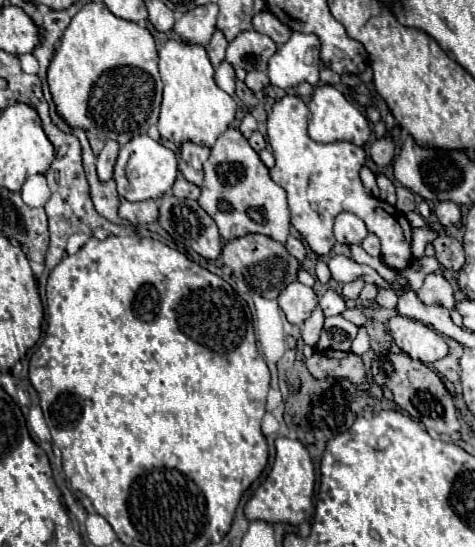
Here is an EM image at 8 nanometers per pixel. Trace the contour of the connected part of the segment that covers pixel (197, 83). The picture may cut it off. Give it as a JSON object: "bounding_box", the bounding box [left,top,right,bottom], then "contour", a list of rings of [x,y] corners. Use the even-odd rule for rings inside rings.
{"bounding_box":[157,40,237,148],"contour":[[[169,40],[159,50],[159,72],[163,80],[163,102],[157,122],[161,138],[175,142],[177,146],[183,142],[193,142],[211,148],[217,136],[223,134],[235,120],[237,104],[215,84],[207,50],[203,46],[189,46],[179,40]]]}

